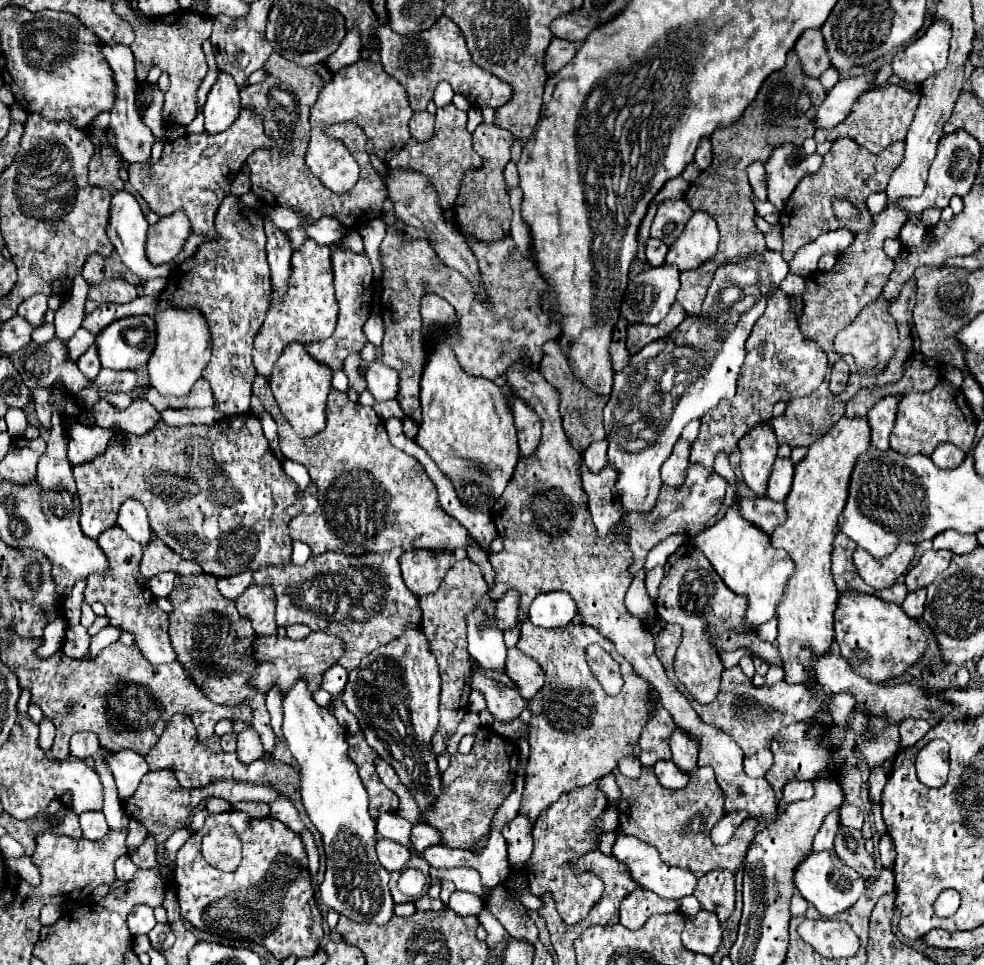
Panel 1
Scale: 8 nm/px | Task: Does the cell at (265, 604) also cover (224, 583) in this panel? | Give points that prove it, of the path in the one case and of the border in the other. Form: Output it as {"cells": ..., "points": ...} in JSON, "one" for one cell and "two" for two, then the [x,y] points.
{"cells":"two","points":[[234,601],[239,596],[241,596],[241,594],[243,594],[243,592],[245,592],[245,590],[247,590],[247,588],[252,583],[254,583]]}

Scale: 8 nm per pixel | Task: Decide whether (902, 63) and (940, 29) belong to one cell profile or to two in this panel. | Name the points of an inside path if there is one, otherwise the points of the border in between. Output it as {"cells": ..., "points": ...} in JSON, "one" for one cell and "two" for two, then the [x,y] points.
{"cells":"one","points":[[922,50]]}

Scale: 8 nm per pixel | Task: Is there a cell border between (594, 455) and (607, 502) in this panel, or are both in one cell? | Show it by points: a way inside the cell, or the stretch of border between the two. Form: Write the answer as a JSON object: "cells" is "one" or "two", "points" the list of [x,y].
{"cells":"two","points":[[582,463],[585,463],[586,467],[589,468],[591,472],[600,472],[605,467],[605,464],[608,463]]}

